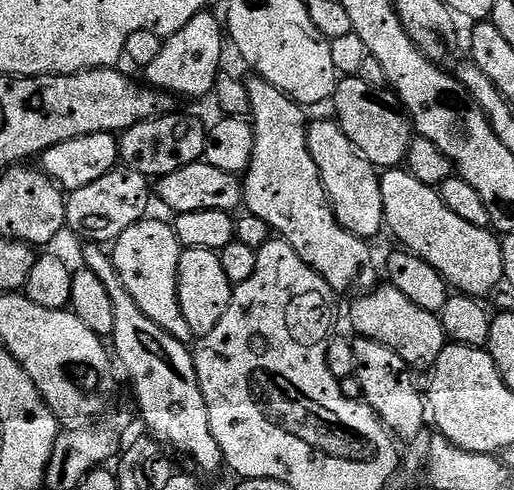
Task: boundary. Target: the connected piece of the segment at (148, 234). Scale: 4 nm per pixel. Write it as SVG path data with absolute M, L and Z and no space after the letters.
M148 216L143 221L125 228L125 232L121 232L121 236L116 238L113 243L115 267L129 296L133 296L133 300L137 300L137 308L141 308L141 312L145 312L145 316L149 316L149 320L153 320L153 324L165 328L165 332L169 332L169 336L173 336L178 342L190 343L193 335L189 323L185 320L185 312L181 312L181 304L177 296L177 268L183 252L184 247L179 245L174 225L170 221L158 222L154 216Z

